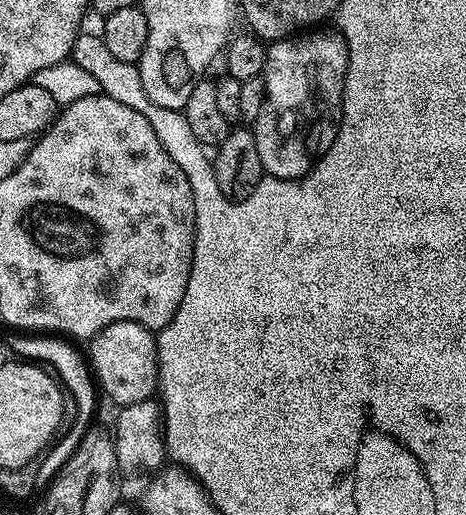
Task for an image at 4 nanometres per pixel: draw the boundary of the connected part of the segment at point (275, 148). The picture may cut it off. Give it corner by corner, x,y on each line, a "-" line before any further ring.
313,29
296,37
278,39
268,44
263,72
263,102
260,111
256,112
254,119
257,120
251,124
255,149
259,149
261,170
266,176
299,179
313,168
314,163
332,145
341,117
341,98
345,95
345,74
348,68
349,50
345,39
333,29

